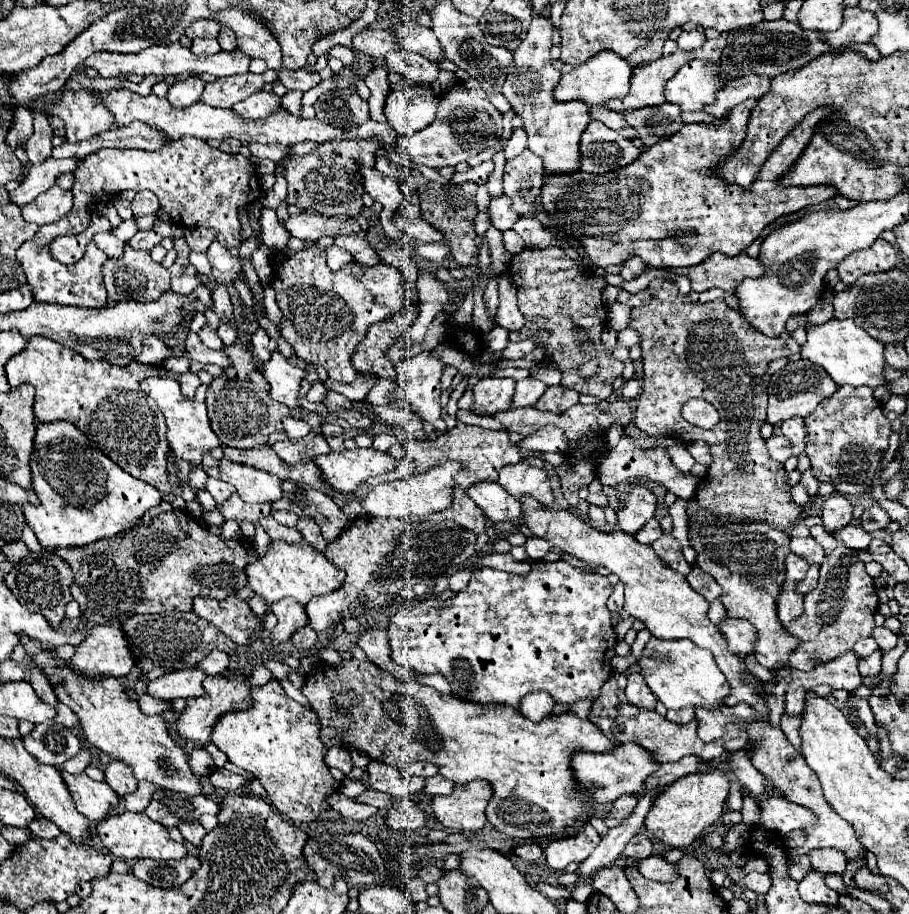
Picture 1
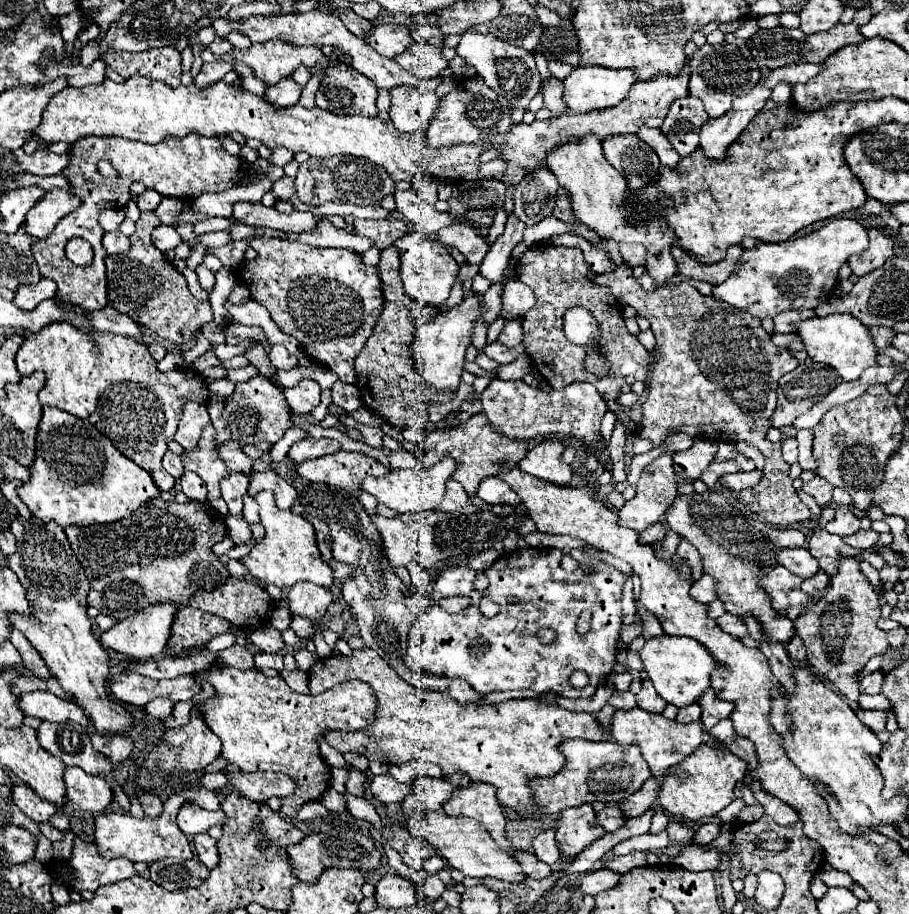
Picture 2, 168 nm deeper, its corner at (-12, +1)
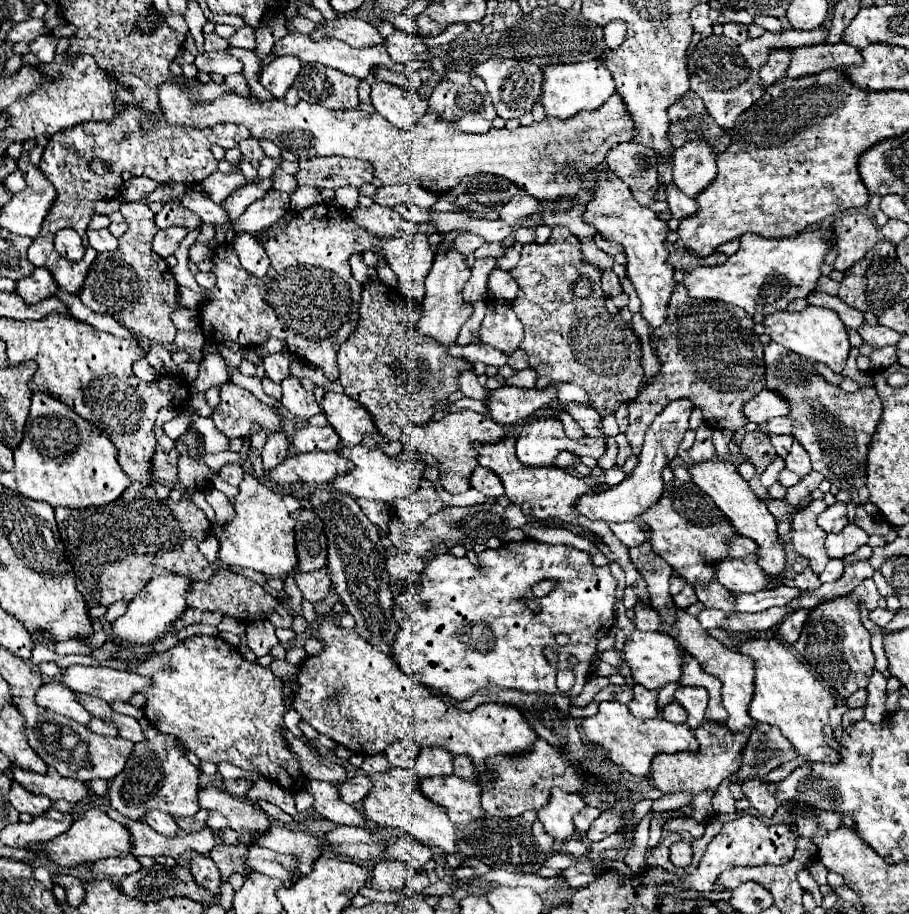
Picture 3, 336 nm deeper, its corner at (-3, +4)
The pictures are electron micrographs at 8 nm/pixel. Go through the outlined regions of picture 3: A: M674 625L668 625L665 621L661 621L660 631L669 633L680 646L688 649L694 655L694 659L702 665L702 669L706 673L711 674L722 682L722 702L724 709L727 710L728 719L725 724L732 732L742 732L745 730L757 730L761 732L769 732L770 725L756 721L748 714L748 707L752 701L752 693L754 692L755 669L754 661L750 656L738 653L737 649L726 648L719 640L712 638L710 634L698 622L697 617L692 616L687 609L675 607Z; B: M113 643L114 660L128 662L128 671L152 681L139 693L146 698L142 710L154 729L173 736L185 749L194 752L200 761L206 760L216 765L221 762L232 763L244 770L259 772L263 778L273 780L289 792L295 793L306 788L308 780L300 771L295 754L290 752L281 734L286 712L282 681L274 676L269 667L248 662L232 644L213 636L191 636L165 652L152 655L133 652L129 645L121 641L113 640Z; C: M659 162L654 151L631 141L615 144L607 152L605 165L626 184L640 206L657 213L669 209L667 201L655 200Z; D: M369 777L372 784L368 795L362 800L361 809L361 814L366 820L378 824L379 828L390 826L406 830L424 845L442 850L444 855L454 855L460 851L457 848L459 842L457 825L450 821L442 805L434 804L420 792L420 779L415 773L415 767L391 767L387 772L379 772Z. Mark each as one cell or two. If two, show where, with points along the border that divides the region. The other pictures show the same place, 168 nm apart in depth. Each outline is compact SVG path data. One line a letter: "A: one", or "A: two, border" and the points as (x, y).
A: one
B: one
C: one
D: one

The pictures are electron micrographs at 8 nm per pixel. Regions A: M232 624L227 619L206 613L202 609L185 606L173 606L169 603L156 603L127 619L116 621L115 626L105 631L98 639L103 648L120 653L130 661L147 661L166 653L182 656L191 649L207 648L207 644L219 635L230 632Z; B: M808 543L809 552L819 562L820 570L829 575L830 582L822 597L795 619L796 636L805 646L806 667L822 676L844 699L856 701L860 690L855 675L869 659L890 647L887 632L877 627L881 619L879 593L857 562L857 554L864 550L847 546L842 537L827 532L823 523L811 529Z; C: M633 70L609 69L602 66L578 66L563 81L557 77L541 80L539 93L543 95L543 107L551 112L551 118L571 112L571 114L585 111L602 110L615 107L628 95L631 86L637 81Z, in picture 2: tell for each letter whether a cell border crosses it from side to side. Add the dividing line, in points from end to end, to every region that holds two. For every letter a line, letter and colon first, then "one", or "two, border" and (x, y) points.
A: two, border (178, 606), (173, 621), (170, 624), (166, 640), (167, 652)
B: two, border (855, 557), (845, 555), (839, 561), (836, 572), (831, 578)
C: two, border (563, 81), (562, 97), (568, 111)

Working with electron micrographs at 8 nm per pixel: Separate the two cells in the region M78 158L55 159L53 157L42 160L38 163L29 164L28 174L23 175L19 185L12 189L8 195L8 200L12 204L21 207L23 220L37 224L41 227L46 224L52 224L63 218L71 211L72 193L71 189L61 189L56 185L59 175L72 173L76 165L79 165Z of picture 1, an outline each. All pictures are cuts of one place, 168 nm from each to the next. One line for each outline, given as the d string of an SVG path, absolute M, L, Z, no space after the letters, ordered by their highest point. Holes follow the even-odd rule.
M53 157L42 160L38 163L29 164L28 174L23 175L19 185L12 189L8 200L17 206L26 206L37 196L43 195L49 188L56 185L59 175L72 173L76 165L79 165L78 158L55 159Z
M53 185L43 195L37 196L30 204L21 207L23 220L41 227L52 224L71 211L71 189L61 189Z

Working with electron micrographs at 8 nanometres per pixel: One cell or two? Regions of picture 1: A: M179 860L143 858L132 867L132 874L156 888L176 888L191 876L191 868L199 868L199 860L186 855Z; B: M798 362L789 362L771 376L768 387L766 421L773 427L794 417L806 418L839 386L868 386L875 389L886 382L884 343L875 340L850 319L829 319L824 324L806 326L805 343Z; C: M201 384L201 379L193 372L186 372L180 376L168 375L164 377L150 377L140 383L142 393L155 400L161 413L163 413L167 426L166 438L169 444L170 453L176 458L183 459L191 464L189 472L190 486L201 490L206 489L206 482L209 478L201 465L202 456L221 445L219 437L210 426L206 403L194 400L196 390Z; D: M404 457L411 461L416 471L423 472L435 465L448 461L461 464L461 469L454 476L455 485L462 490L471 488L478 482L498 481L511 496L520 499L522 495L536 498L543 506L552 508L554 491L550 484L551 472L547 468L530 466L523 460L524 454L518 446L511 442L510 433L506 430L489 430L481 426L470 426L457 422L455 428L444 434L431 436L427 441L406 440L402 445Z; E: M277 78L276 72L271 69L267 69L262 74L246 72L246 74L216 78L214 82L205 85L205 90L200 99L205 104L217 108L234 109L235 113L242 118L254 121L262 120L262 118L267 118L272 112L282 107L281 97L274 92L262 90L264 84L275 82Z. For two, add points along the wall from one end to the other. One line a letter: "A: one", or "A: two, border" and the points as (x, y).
A: one
B: two, border (802, 359), (809, 359), (816, 363), (838, 386)
C: two, border (176, 377), (175, 379), (179, 384), (180, 391), (192, 399)
D: two, border (522, 459), (516, 463), (505, 465), (498, 472), (498, 480)
E: two, border (261, 90), (259, 89), (237, 102), (232, 108)

